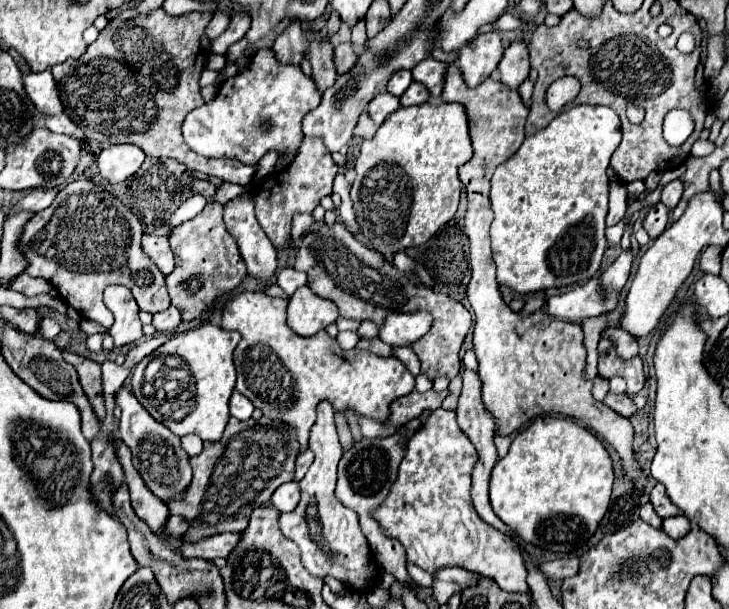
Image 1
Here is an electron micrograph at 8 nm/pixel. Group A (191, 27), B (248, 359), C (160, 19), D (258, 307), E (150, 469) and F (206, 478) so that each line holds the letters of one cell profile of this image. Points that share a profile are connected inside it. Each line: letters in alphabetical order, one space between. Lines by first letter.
A C
B D
E
F

